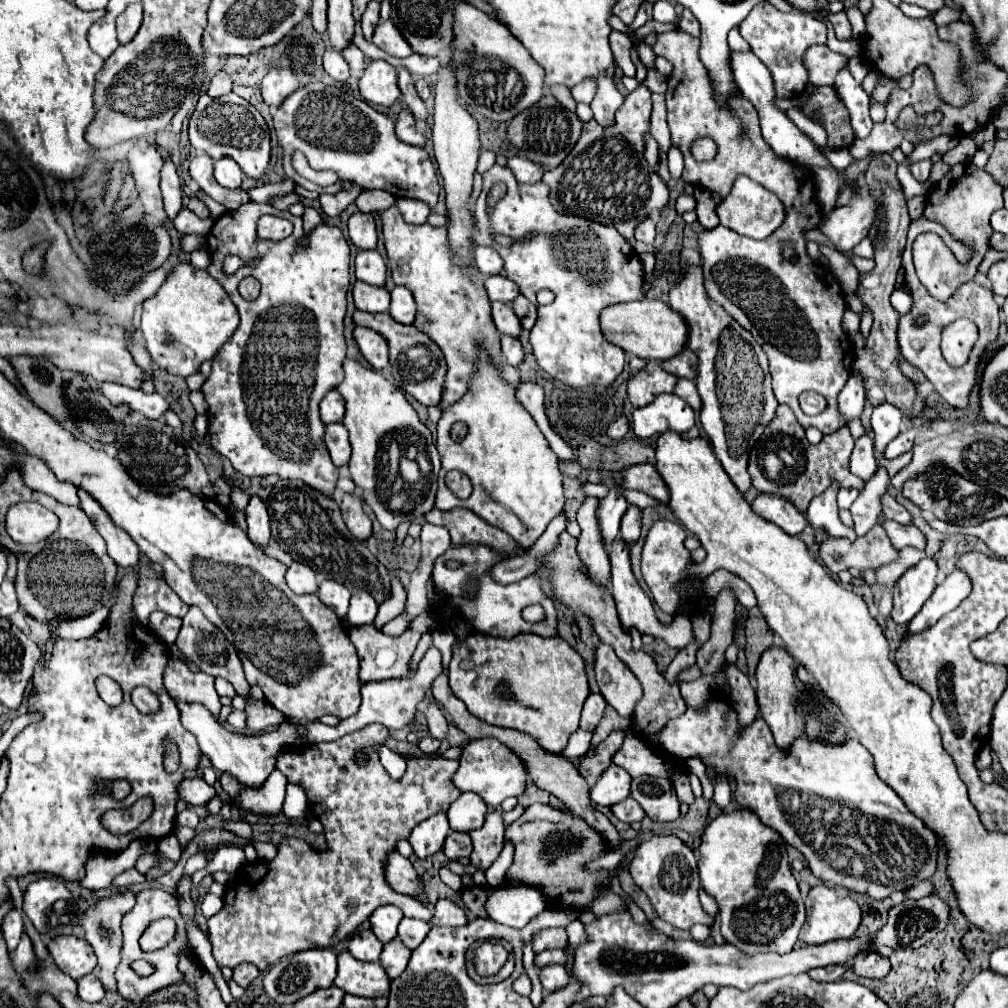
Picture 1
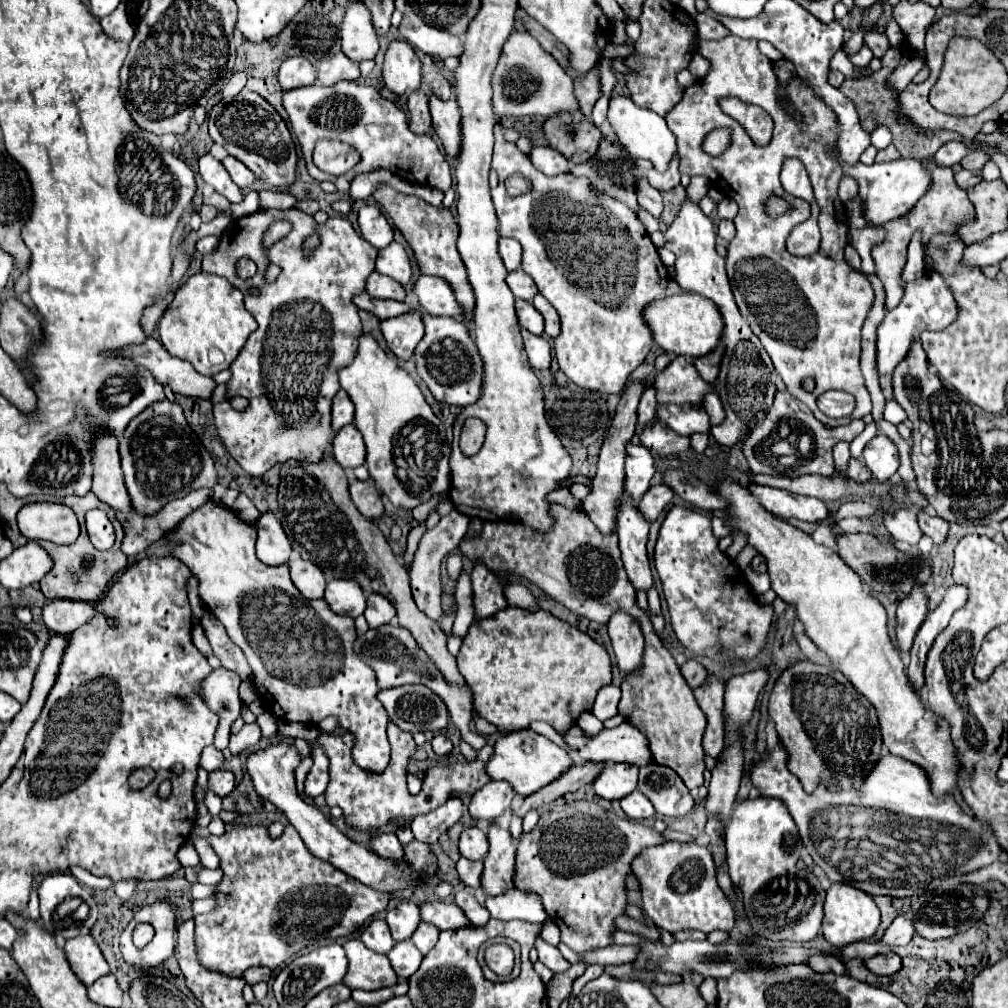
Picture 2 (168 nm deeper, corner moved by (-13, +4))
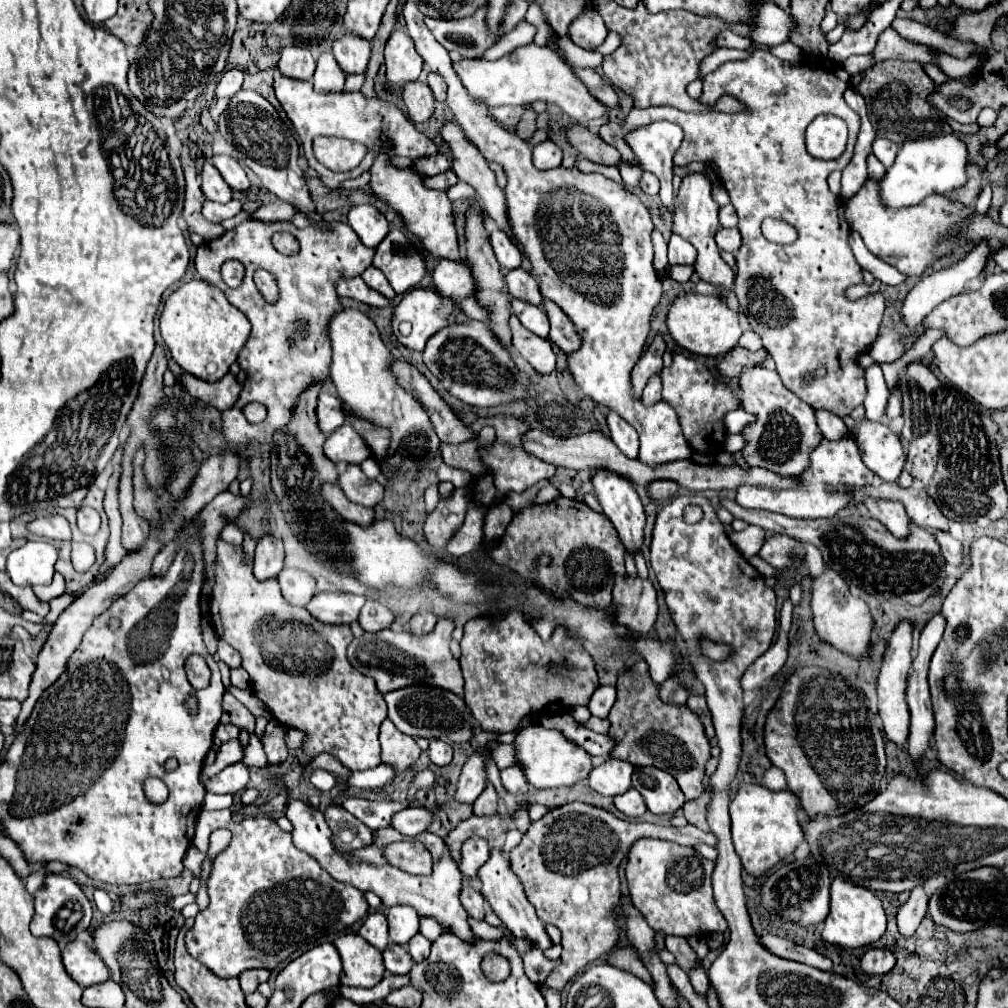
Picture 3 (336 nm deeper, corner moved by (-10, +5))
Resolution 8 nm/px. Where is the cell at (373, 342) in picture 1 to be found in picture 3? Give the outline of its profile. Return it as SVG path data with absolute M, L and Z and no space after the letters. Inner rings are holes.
M420 287L420 289L412 289L404 295L404 299L394 307L394 315L392 315L392 333L396 335L396 341L402 343L408 349L414 351L422 351L426 341L442 327L446 327L448 323L454 323L456 317L460 315L460 309L448 301L442 299L432 287ZM400 323L410 323L410 331L402 333L400 331Z

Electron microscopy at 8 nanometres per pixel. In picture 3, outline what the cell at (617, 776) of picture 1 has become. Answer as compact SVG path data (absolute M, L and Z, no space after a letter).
M610 757L600 767L592 769L588 781L590 781L590 787L594 791L598 791L600 795L616 797L630 789L632 771L634 771L634 765L630 765L622 759Z

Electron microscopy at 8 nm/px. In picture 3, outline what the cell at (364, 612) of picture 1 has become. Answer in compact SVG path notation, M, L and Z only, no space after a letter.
M366 601L358 621L364 627L364 631L380 631L390 627L390 623L394 621L394 615L388 607L380 605L378 601Z

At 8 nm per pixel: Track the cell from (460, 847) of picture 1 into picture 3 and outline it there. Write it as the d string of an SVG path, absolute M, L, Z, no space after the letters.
M472 837L466 839L462 845L462 861L460 861L460 871L466 873L468 877L476 877L478 867L482 867L490 857L490 847L488 841L482 837Z

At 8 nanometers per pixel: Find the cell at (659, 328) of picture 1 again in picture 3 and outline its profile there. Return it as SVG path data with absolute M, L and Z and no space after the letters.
M684 293L684 295L676 297L668 309L666 325L668 325L670 337L674 339L674 343L678 347L682 347L690 353L696 353L696 355L710 355L710 357L728 353L742 335L736 313L730 311L728 305L716 295Z

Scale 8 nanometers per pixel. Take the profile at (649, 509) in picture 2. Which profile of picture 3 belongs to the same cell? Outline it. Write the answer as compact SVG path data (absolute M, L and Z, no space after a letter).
M654 481L646 487L646 495L652 501L668 501L678 493L678 485L674 481Z

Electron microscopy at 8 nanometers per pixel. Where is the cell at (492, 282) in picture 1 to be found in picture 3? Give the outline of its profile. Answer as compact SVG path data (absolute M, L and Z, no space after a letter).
M518 267L506 275L506 287L508 287L508 293L516 299L528 301L532 305L542 303L542 295L540 295L536 279L522 267Z

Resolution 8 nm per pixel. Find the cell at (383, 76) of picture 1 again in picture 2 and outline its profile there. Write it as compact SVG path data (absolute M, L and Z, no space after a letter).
M393 40L385 52L383 82L393 94L413 92L421 86L421 60L405 40Z

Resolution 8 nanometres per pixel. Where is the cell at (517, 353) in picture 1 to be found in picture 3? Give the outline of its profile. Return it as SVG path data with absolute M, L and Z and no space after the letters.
M516 315L510 317L512 327L512 345L514 349L542 375L550 375L556 367L556 355L552 351L552 343L530 333Z

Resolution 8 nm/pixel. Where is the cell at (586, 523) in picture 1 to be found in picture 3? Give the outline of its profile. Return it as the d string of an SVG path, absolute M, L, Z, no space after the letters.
M660 337L652 341L652 345L644 351L640 361L632 369L632 393L634 397L642 395L642 389L646 387L646 381L654 377L654 373L662 371L662 355L666 351L666 345Z

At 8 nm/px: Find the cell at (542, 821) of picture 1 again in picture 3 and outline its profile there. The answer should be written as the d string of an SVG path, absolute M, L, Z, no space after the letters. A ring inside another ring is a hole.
M572 801L572 803L566 803L562 807L548 811L540 821L532 823L530 829L524 833L520 845L516 845L510 851L512 871L520 877L522 885L524 885L524 893L526 893L528 901L534 905L536 915L544 923L552 923L562 931L562 957L560 957L562 961L558 967L554 967L554 973L550 973L550 977L544 981L544 985L548 989L562 993L564 987L580 971L584 971L590 963L604 957L608 951L612 951L618 945L620 917L616 911L618 911L618 903L620 903L620 895L622 895L620 879L618 879L618 865L630 853L630 847L634 845L634 841L638 841L642 837L666 839L666 841L674 841L674 843L682 843L682 845L690 845L690 847L694 847L700 841L708 843L712 847L716 845L714 843L716 837L712 833L704 833L704 831L696 829L694 825L662 827L662 825L652 825L652 823L630 823L630 821L618 819L616 815L612 815L610 811L606 811L602 807L594 807L594 805L588 805L582 801ZM576 885L582 885L588 891L588 901L584 901L584 903L574 901L572 889Z

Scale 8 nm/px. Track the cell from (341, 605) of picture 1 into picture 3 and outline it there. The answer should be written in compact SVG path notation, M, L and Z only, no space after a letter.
M322 591L318 593L306 609L310 613L324 621L324 623L352 623L358 619L358 613L364 605L366 597L356 595L356 593L346 593L346 591Z

